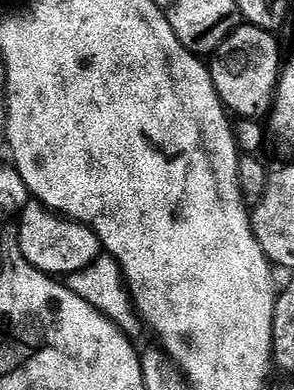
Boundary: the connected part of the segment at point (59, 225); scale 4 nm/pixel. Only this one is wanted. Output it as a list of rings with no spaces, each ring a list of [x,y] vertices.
[[[30,200],[20,213],[21,219],[16,225],[24,264],[35,267],[54,279],[65,279],[75,271],[83,271],[91,263],[95,263],[97,257],[102,256],[101,241],[96,233],[77,221],[70,221],[60,213],[46,209],[40,201]]]

